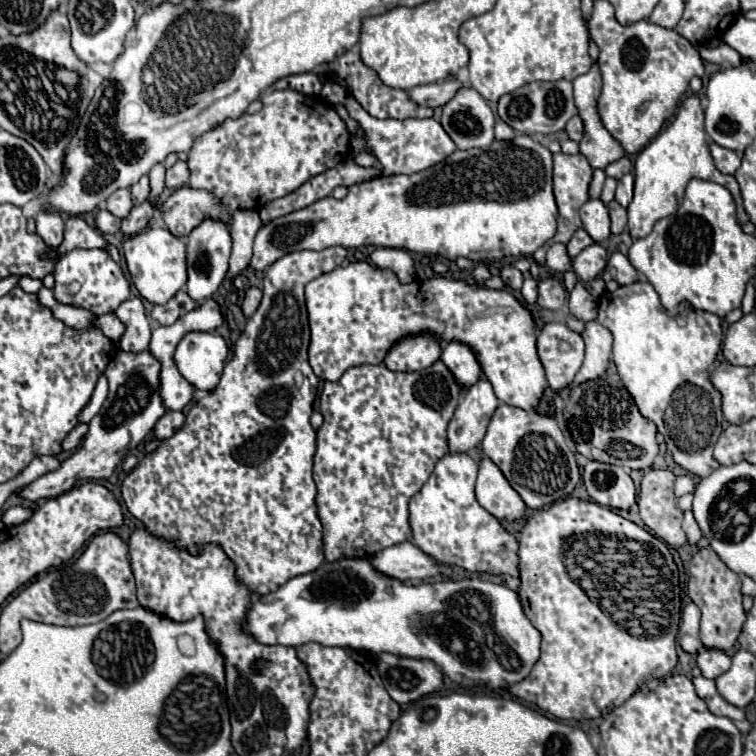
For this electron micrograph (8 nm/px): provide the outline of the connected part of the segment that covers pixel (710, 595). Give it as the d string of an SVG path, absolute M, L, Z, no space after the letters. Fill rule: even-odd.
M701 548L691 558L689 566L689 598L701 610L699 638L707 648L731 650L737 642L741 626L745 622L745 610L741 606L741 576L729 570L711 548Z

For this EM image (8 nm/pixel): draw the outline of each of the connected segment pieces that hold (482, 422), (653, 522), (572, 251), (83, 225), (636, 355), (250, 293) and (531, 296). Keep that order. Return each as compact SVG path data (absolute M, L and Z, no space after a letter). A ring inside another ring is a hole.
M477 380L463 394L463 400L455 408L455 414L447 426L449 454L475 452L481 444L489 420L499 400L489 380Z
M647 470L637 496L639 516L653 536L677 548L687 542L681 528L683 512L675 506L673 496L675 474L671 470Z
M579 228L573 236L571 236L571 240L567 242L567 254L569 254L569 258L575 258L585 246L589 246L589 244L593 244L593 240L591 240L591 236L583 230L583 228Z
M69 218L65 226L65 240L57 248L59 254L65 254L75 248L103 248L107 242L99 230L93 230L83 218Z
M633 282L627 286L619 286L615 292L605 292L599 298L597 322L613 334L613 362L617 366L621 382L633 396L639 412L647 420L655 422L659 432L665 436L673 460L701 478L705 474L711 474L719 466L713 460L713 446L723 432L721 394L717 394L717 390L713 390L713 384L709 382L709 368L717 358L723 338L719 316L711 312L699 312L691 314L685 326L679 326L673 316L667 316L655 288L649 282Z
M255 286L247 288L245 298L243 298L243 306L241 306L245 318L251 318L251 316L253 316L253 312L255 312L257 306L259 306L259 302L261 302L261 290L255 288Z
M529 278L523 282L523 288L521 288L521 296L525 298L527 304L535 304L537 300L537 280Z

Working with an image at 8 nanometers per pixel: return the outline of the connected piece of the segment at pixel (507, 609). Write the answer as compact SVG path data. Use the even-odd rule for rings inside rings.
M339 558L335 562L325 560L319 570L291 578L277 592L251 604L245 630L263 644L297 648L307 642L317 642L323 646L353 648L373 654L389 652L417 660L431 660L445 676L461 686L489 686L493 690L525 680L539 658L541 646L539 630L525 616L517 592L507 586L481 578L409 586L397 578L377 572L369 558Z

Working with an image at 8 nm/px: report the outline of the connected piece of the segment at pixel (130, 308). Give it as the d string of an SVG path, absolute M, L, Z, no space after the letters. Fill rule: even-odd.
M129 298L115 310L115 316L125 326L125 332L119 338L121 350L143 352L145 346L149 346L149 334L151 334L143 302L139 298Z

